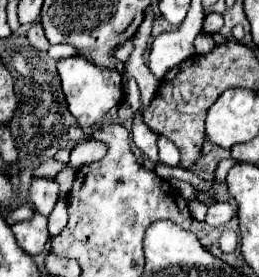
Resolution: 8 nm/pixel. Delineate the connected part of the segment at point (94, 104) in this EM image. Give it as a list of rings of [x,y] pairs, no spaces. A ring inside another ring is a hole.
[[[69,57],[61,59],[57,65],[59,79],[61,79],[61,89],[67,99],[67,109],[71,115],[77,119],[81,127],[93,127],[97,121],[105,117],[105,113],[119,105],[123,99],[123,85],[121,85],[121,73],[109,71],[103,67],[97,67],[89,63],[85,57]]]

